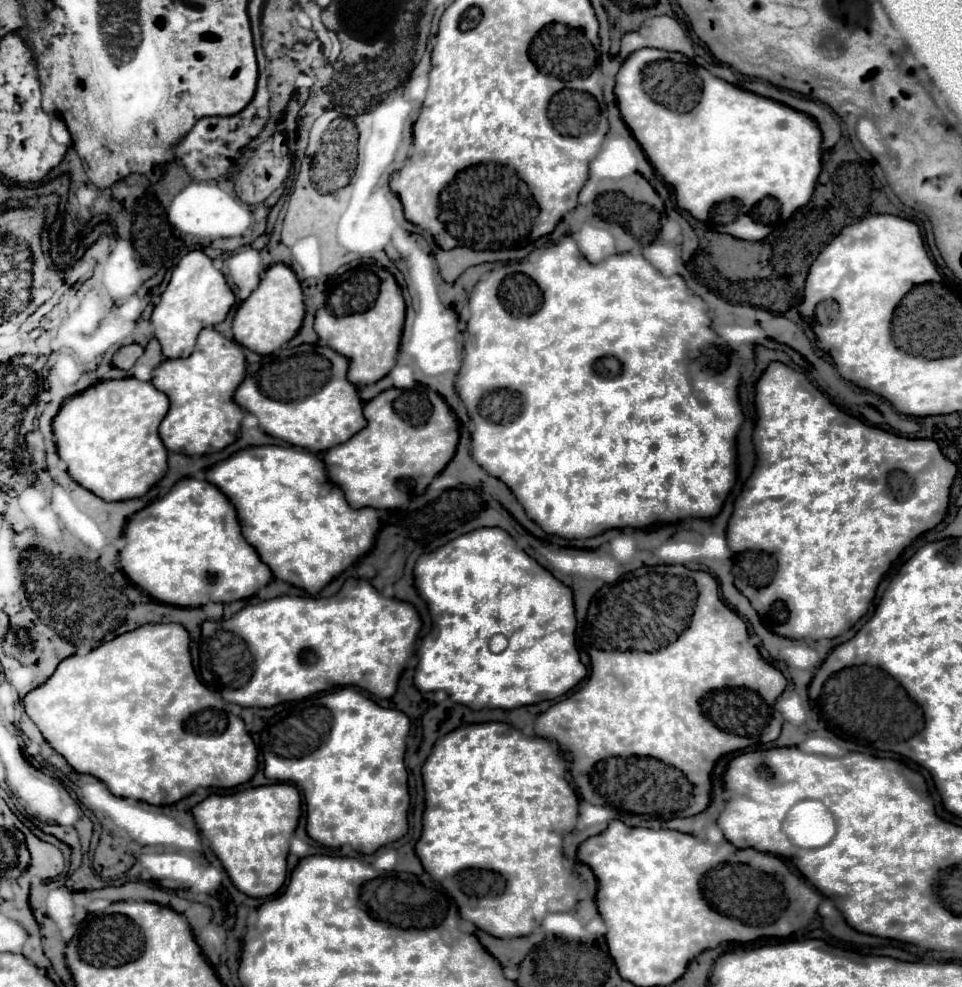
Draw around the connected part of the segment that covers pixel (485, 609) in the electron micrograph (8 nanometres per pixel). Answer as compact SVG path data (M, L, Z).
M484 527L466 533L442 549L422 555L414 573L416 587L426 599L434 621L432 631L418 647L414 685L420 691L442 689L452 701L470 709L516 709L562 697L586 677L574 641L576 609L572 589L518 549L504 529Z

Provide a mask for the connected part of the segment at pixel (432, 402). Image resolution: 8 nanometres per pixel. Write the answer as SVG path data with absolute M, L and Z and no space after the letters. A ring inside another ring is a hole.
M416 385L412 389L388 389L380 393L376 399L364 403L364 417L368 419L366 429L356 433L350 441L328 449L324 455L330 481L342 487L348 503L354 509L396 509L410 503L414 497L420 497L454 459L460 437L458 419L454 417L446 399L424 385Z

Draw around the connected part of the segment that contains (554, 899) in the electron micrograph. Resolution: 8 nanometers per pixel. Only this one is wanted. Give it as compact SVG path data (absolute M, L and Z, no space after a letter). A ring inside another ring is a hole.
M478 723L460 727L446 737L442 737L436 745L432 755L422 767L424 787L426 787L426 811L424 811L424 831L420 841L416 843L416 853L424 865L424 869L444 885L444 889L454 897L458 903L460 915L464 921L474 923L482 931L494 935L494 937L526 937L534 929L538 929L548 913L572 913L578 905L578 883L582 881L576 873L566 871L564 867L564 835L570 835L576 829L580 811L578 811L578 793L574 793L568 761L564 757L564 751L558 747L558 743L544 739L544 737L526 737L508 723Z

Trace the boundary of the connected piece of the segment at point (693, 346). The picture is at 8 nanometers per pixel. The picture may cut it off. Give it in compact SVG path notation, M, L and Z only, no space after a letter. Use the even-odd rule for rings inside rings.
M572 237L542 251L536 259L508 263L492 269L478 281L470 295L468 333L476 337L476 345L466 351L464 365L458 373L458 395L472 417L472 457L490 475L504 481L522 503L526 515L536 521L546 533L566 539L588 539L608 529L648 529L680 519L712 519L722 511L722 505L736 483L736 435L744 423L738 385L742 365L726 341L712 329L712 315L680 275L662 275L642 253L612 255L606 261L592 265L578 249ZM718 357L724 359L724 369Z

